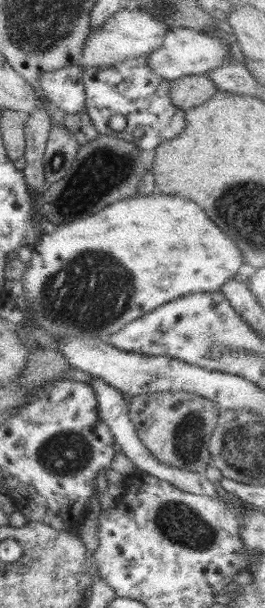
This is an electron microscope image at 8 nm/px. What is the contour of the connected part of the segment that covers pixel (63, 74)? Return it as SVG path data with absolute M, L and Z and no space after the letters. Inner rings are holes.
M69 66L40 73L38 81L45 98L69 114L86 109L82 71L79 66Z

